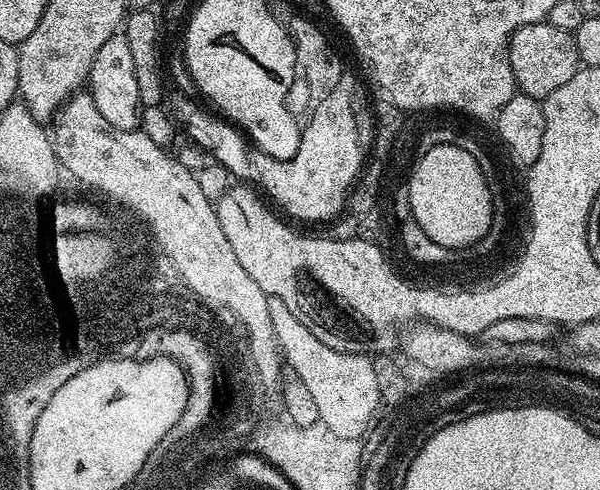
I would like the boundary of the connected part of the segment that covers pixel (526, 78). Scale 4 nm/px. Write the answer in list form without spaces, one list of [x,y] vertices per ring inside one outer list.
[[[549,21],[521,26],[510,39],[507,55],[519,92],[539,101],[544,101],[570,81],[581,64],[573,32],[558,29]]]

